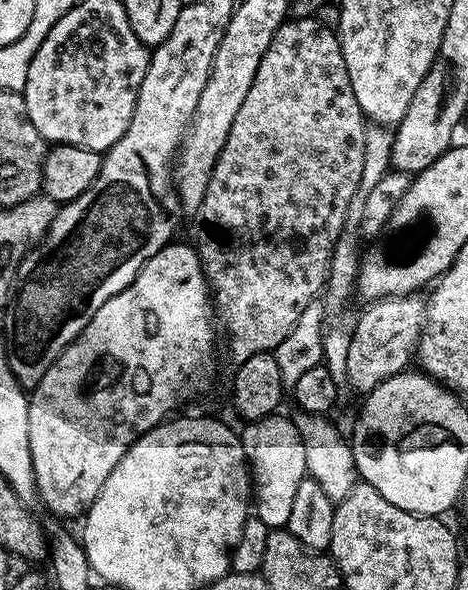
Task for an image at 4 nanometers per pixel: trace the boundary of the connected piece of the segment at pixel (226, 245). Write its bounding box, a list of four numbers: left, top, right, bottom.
[195,17,367,360]

